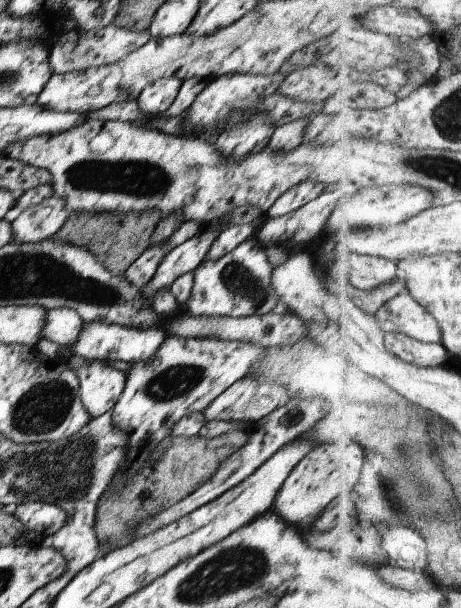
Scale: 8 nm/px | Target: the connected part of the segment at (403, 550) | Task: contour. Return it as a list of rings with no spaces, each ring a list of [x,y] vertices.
[[[377,524],[383,534],[388,565],[409,568],[415,572],[427,567],[427,542],[411,527],[399,524]]]

